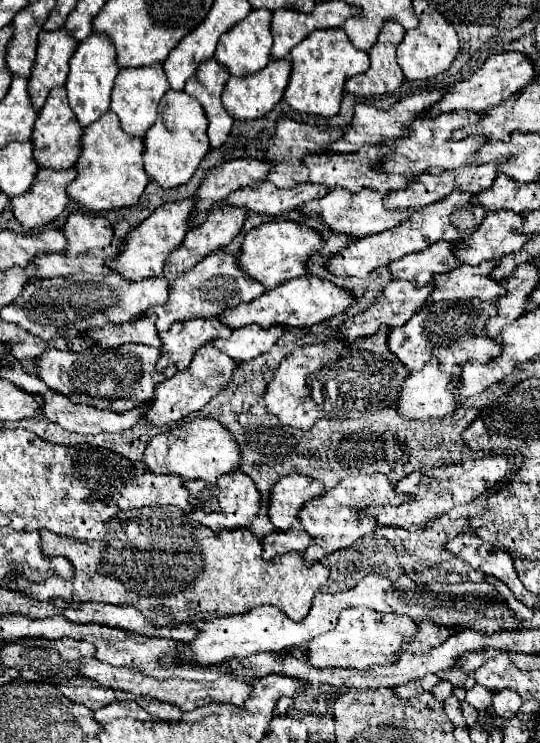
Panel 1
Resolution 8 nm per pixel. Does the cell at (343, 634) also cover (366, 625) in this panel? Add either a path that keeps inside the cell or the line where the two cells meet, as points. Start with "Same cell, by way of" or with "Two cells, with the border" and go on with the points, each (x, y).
Same cell, by way of (363, 635)

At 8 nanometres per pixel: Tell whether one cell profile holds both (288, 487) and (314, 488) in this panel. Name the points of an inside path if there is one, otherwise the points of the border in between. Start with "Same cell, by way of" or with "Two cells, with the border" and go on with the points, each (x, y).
Same cell, by way of (296, 492)

